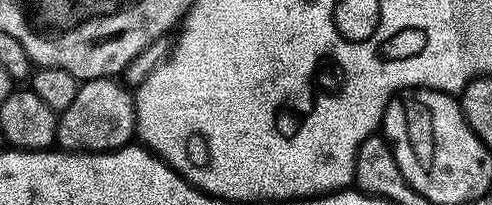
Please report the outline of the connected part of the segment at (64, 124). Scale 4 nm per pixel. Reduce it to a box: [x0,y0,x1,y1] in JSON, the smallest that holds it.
[56,77,135,153]

